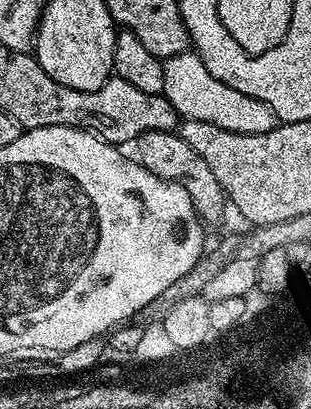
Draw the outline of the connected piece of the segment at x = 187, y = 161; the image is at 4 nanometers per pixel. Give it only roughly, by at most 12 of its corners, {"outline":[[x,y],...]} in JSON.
{"outline":[[171,131],[135,140],[137,162],[185,189],[206,224],[225,190],[207,161]]}

